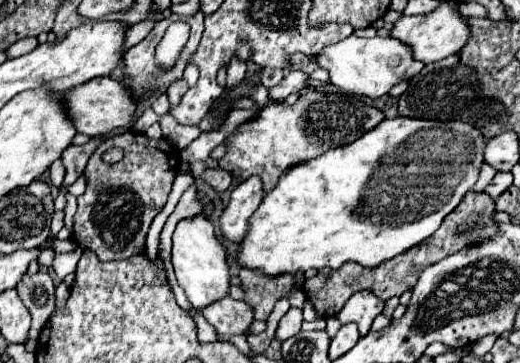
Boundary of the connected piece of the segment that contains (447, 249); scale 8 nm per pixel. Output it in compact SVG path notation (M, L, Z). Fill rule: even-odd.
M470 191L460 201L458 209L454 209L454 213L450 213L450 217L446 217L446 221L442 221L442 229L438 229L438 233L434 233L434 237L428 237L426 241L422 241L422 245L408 249L406 253L386 261L386 265L380 265L378 269L362 269L362 265L344 265L338 271L322 269L322 271L318 271L316 277L306 279L306 283L304 283L306 297L312 301L318 317L324 317L324 319L334 317L356 291L368 289L382 301L386 301L394 295L400 297L404 291L408 291L416 285L420 273L426 267L430 267L432 263L460 251L462 247L468 247L472 243L478 243L478 241L498 233L496 221L492 219L492 215L494 215L494 201L490 201L490 197L486 197L484 193Z

